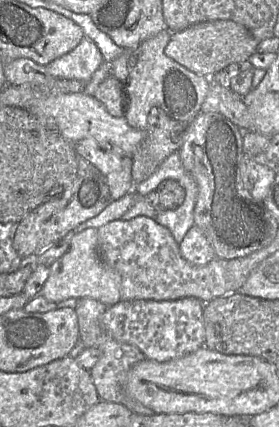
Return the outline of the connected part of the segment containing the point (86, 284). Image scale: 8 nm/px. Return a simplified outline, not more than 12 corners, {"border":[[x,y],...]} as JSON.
{"border":[[96,228],[76,234],[39,295],[55,303],[121,300],[121,276],[97,251]]}

